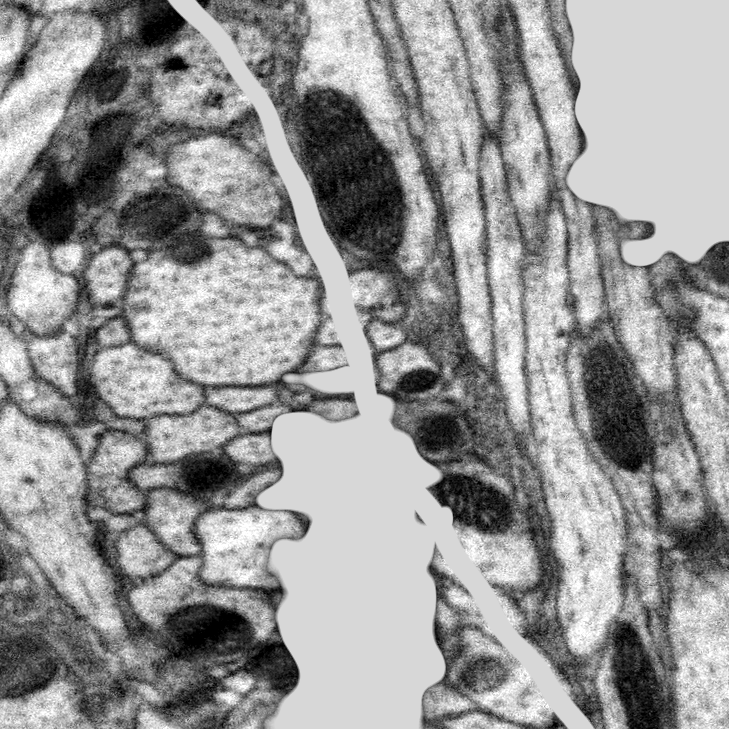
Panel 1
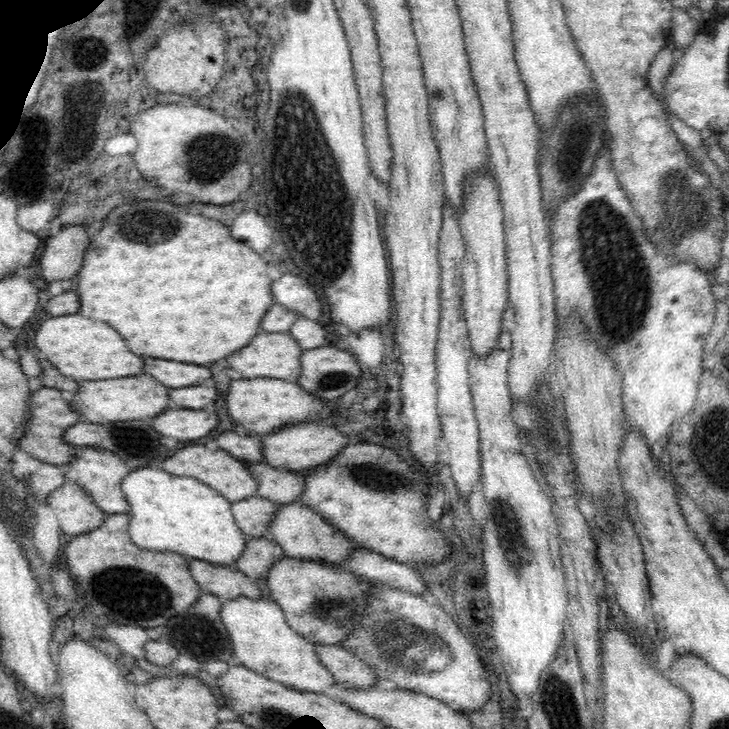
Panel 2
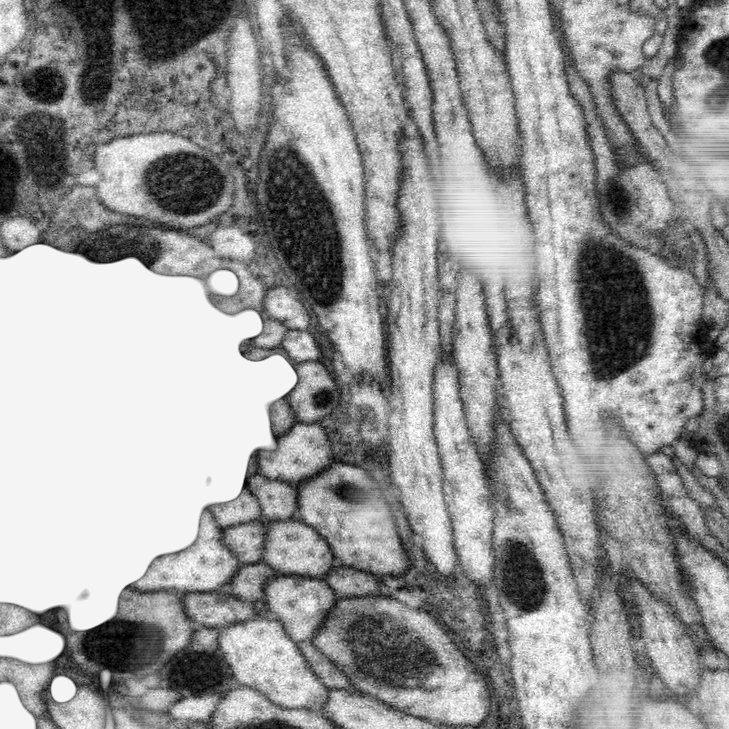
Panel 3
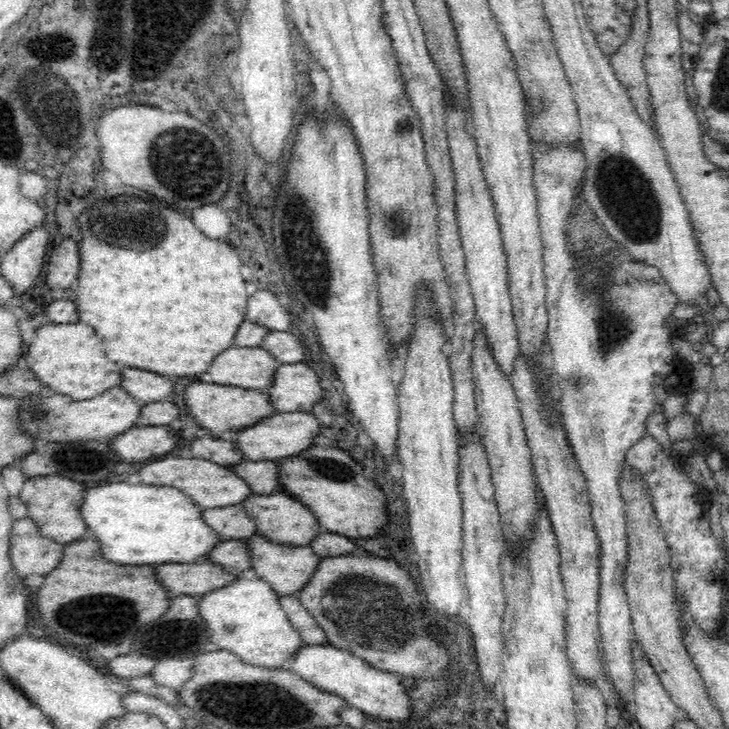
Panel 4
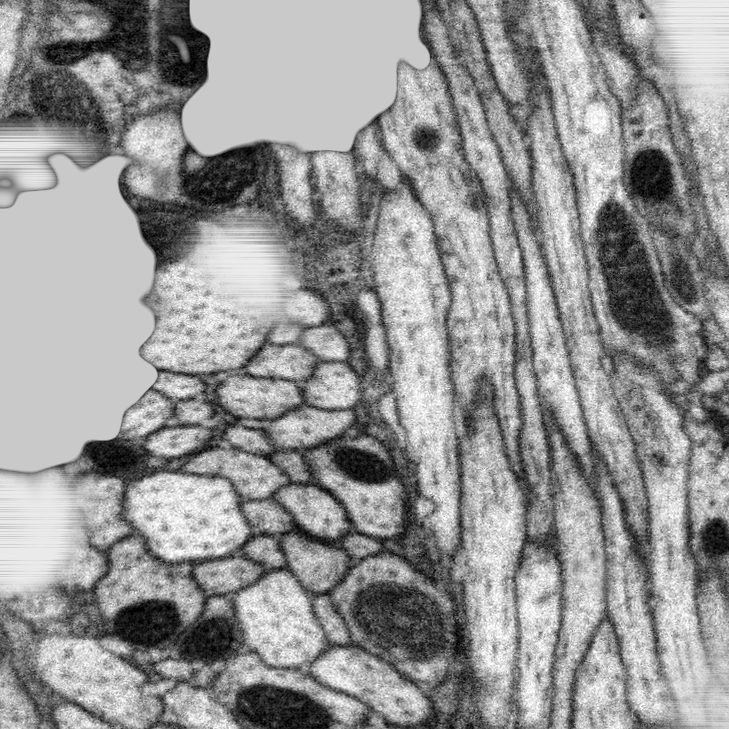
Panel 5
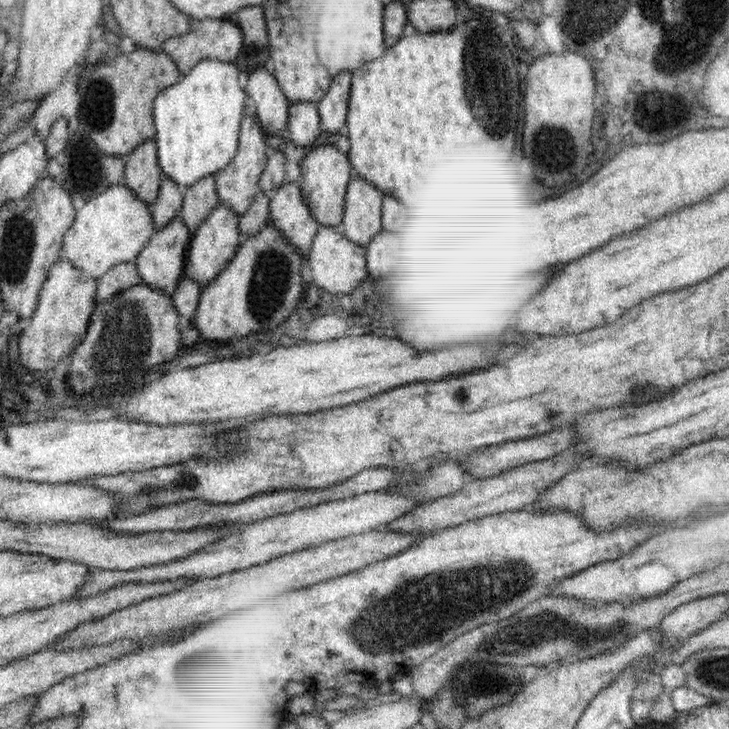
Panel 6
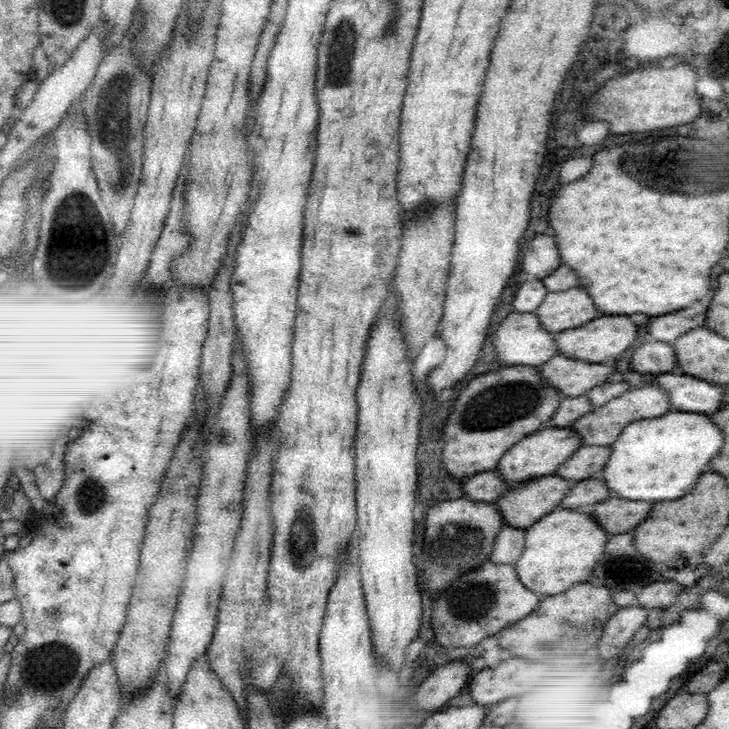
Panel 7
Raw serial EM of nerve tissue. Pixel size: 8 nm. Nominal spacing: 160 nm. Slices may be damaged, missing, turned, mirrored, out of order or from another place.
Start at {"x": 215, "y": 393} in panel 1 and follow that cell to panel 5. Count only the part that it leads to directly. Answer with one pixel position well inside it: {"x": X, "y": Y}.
{"x": 179, "y": 387}

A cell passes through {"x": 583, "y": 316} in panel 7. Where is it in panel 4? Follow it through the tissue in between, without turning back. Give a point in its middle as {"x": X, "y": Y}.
{"x": 250, "y": 368}

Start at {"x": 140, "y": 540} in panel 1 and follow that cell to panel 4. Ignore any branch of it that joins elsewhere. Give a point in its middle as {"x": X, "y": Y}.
{"x": 31, "y": 555}

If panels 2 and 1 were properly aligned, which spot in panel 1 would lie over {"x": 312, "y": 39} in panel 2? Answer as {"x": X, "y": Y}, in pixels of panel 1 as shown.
{"x": 346, "y": 52}

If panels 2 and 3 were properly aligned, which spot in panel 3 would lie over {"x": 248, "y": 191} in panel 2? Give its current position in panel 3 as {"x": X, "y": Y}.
{"x": 237, "y": 208}

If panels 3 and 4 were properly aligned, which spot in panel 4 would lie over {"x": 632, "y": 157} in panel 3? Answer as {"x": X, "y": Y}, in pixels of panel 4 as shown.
{"x": 640, "y": 153}

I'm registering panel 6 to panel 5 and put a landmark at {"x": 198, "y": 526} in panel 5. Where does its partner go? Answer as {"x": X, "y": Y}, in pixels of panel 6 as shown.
{"x": 187, "y": 152}

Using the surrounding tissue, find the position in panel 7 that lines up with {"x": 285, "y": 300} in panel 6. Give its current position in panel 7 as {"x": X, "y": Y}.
{"x": 464, "y": 397}

